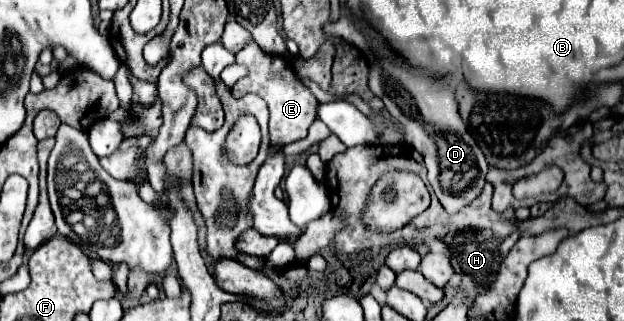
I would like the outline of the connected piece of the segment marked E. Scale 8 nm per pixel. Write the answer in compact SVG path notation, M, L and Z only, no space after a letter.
M250 41L246 49L236 53L236 63L246 65L250 73L234 85L234 97L242 97L244 93L256 93L268 103L268 107L270 107L270 139L274 139L274 143L292 143L292 141L304 139L308 135L308 127L316 119L316 111L318 111L320 103L312 95L312 91L294 77L288 63L284 59L280 59L280 71L278 71L276 57L264 53L254 41Z

